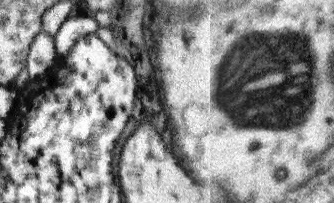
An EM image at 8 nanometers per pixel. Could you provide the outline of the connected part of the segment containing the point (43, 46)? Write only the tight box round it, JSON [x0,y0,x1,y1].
[25,30,55,78]

